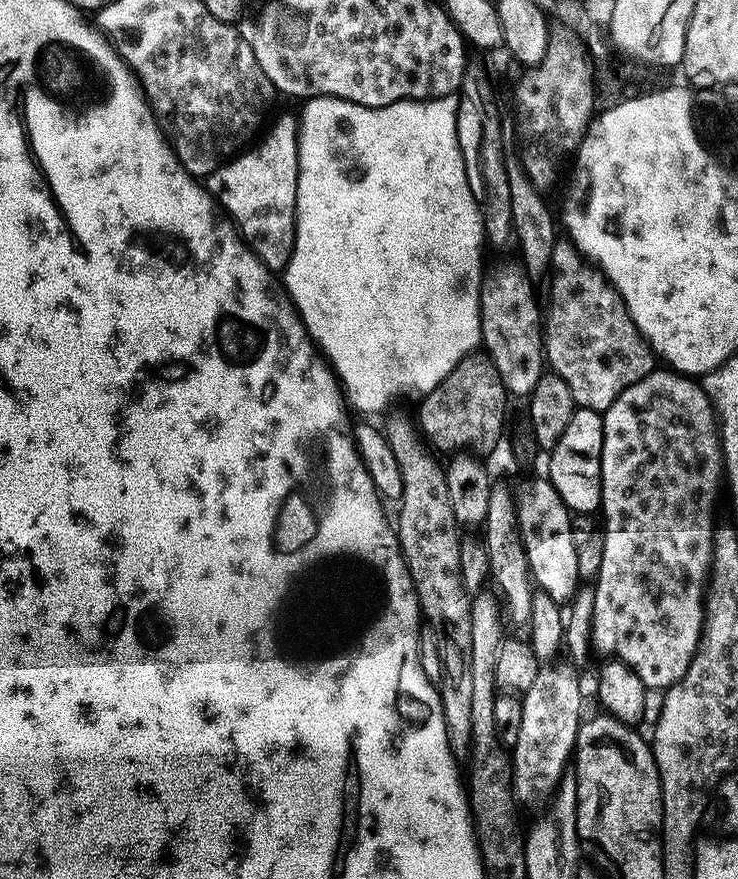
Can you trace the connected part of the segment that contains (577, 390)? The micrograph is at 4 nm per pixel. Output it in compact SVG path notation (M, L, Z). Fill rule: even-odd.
M605 283L596 288L556 288L556 308L547 305L546 331L542 336L546 364L570 386L581 408L603 413L634 382L649 376L658 360L630 318L616 289Z

